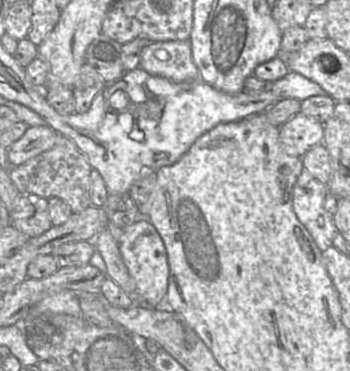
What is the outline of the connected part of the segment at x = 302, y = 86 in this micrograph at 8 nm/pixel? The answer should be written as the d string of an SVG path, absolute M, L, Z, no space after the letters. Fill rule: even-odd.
M291 70L284 77L268 83L267 88L280 98L294 98L299 101L311 96L327 95L317 83Z

